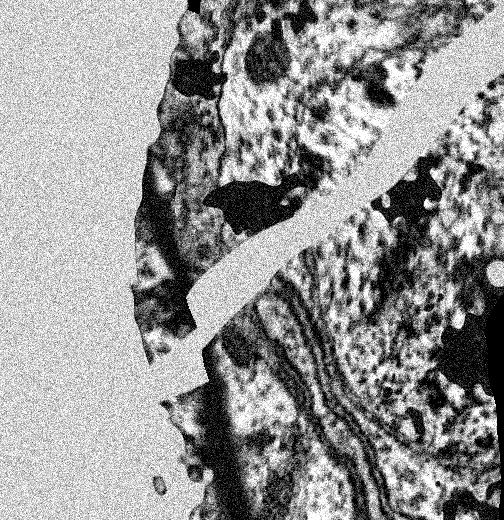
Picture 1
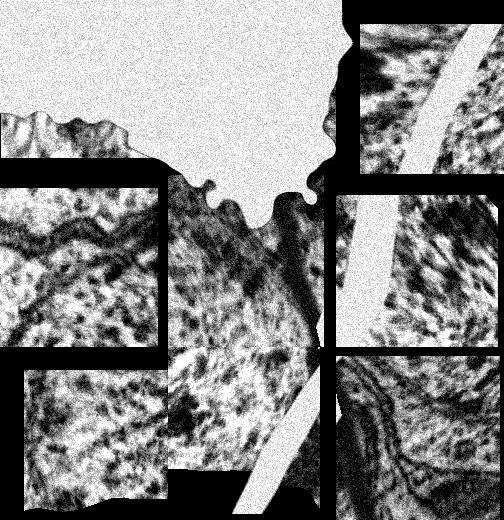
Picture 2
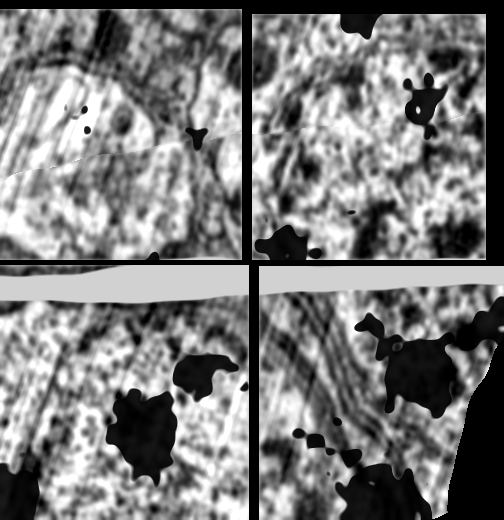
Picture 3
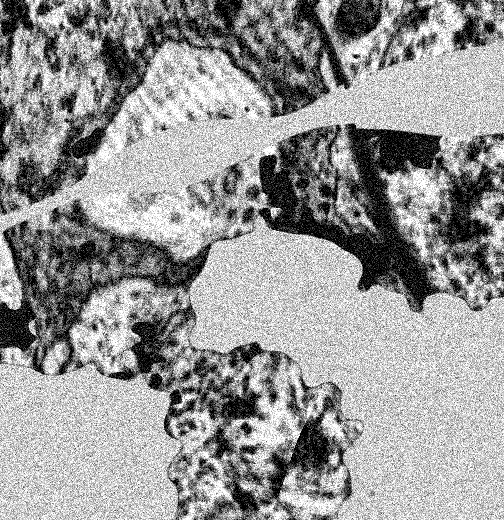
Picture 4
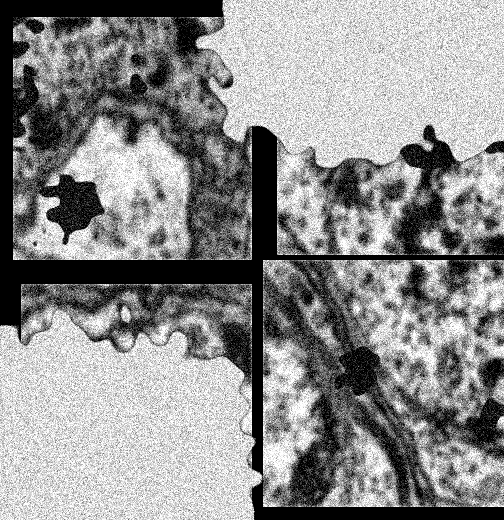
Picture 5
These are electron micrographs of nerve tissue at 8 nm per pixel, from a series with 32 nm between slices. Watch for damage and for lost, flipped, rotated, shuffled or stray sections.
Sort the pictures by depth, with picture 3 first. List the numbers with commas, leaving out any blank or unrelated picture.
3, 1, 2, 4, 5

